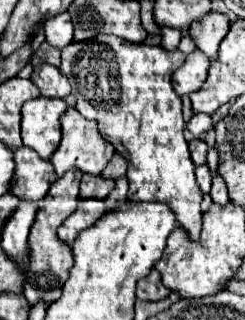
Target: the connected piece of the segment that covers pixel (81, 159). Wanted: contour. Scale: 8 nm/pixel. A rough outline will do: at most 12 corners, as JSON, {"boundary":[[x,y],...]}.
{"boundary":[[74,107],[60,117],[62,141],[50,163],[100,175],[114,147]]}

